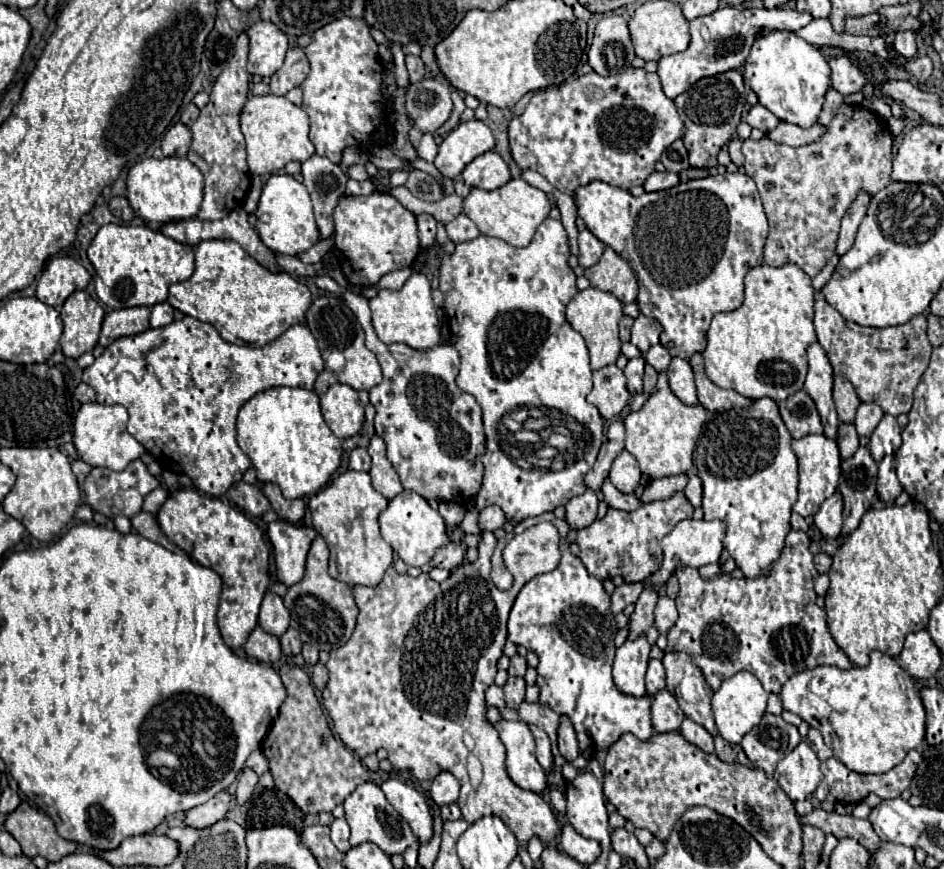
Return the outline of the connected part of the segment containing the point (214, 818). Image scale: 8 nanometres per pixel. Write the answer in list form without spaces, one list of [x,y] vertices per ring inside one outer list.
[[[220,791],[216,797],[212,797],[208,803],[198,805],[190,809],[184,817],[184,821],[194,829],[212,827],[212,823],[218,823],[226,817],[226,811],[230,807],[230,795],[226,791]]]

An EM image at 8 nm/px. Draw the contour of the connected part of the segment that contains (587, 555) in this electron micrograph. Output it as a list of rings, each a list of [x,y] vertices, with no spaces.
[[[674,493],[670,499],[664,501],[646,503],[632,513],[608,508],[604,519],[596,520],[590,527],[578,531],[576,543],[580,547],[580,559],[586,569],[600,579],[622,577],[626,583],[644,581],[660,567],[662,537],[670,533],[672,527],[682,519],[690,519],[692,511],[692,505],[682,493]]]

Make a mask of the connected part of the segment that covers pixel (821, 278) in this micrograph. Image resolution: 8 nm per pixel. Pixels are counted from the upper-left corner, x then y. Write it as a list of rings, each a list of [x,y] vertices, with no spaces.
[[[834,255],[834,257],[826,263],[826,267],[824,267],[824,269],[822,269],[814,279],[812,279],[812,287],[814,287],[816,291],[820,291],[820,289],[828,283],[828,279],[832,277],[832,271],[836,269],[836,263],[838,263],[838,257]]]

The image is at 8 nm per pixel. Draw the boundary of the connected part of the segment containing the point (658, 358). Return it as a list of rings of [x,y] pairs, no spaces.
[[[662,345],[650,347],[650,349],[648,349],[648,353],[644,355],[644,359],[646,359],[646,363],[650,363],[656,371],[666,371],[666,369],[668,369],[668,365],[670,365],[670,361],[672,361],[672,357],[670,357],[668,349],[666,349],[666,347],[662,347]]]

